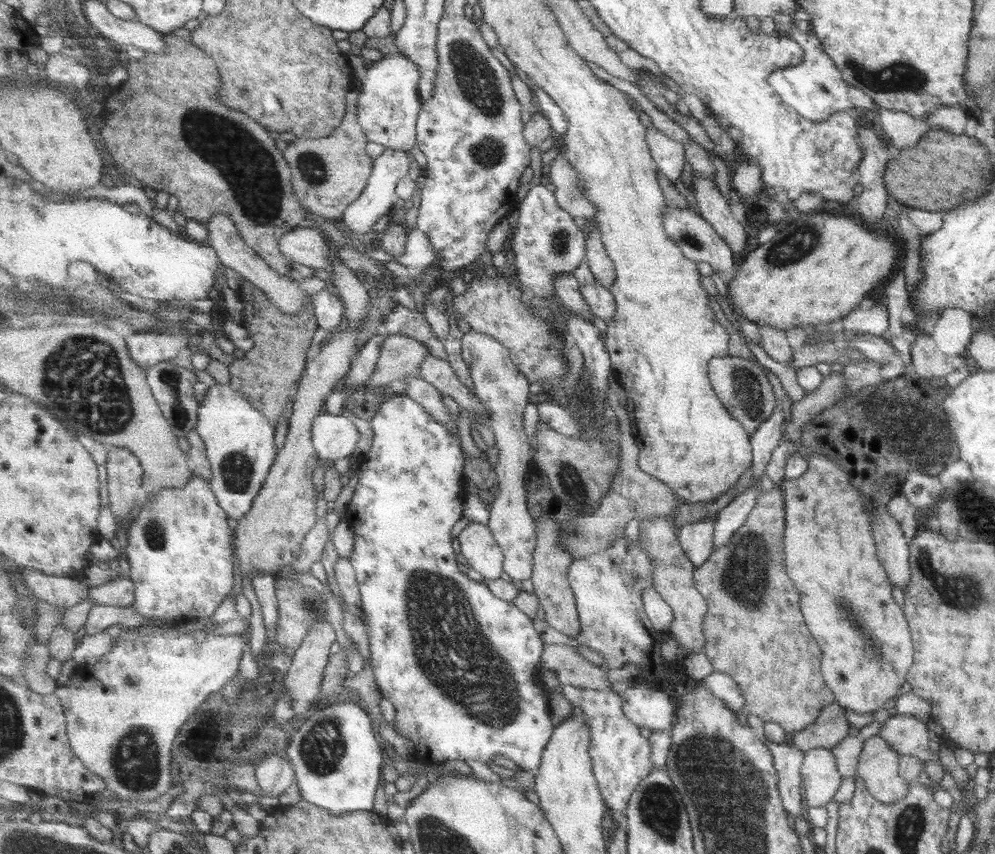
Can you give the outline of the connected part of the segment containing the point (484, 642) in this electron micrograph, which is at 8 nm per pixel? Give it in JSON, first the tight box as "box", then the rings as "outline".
{"box":[347,394,555,772],"outline":[[[408,394],[390,398],[382,403],[378,414],[373,418],[375,442],[370,452],[362,457],[359,466],[360,480],[351,503],[348,505],[347,519],[352,523],[357,534],[354,556],[350,558],[353,565],[360,592],[362,592],[364,612],[368,616],[367,627],[371,636],[371,650],[373,652],[373,667],[376,680],[383,696],[397,706],[398,733],[410,739],[417,748],[417,761],[427,765],[441,765],[443,760],[479,760],[489,763],[494,756],[504,756],[515,762],[518,768],[540,772],[543,765],[543,756],[555,736],[555,723],[551,707],[551,691],[543,683],[542,667],[543,654],[546,648],[540,632],[534,626],[532,619],[522,611],[515,602],[508,602],[492,593],[485,581],[476,582],[468,574],[464,574],[458,566],[456,548],[454,548],[454,528],[464,518],[465,473],[467,470],[466,456],[463,456],[462,442],[456,438],[451,430],[439,423],[433,414],[418,399]]]}

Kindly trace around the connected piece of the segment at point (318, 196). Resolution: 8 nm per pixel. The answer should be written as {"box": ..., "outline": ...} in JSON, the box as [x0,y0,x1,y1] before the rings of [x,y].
{"box":[285,91,375,221],"outline":[[[360,91],[348,94],[347,117],[334,135],[318,139],[298,137],[285,152],[293,170],[293,182],[299,201],[304,208],[328,221],[343,221],[348,208],[363,196],[375,172],[375,160],[368,154],[368,143],[371,140],[360,126],[361,98]]]}

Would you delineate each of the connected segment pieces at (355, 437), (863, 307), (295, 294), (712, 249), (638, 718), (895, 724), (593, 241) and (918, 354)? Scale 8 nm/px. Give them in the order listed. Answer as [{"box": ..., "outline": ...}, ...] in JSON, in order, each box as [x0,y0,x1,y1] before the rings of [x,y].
[{"box":[313,412,360,459],"outline":[[[324,412],[315,420],[313,441],[321,459],[349,458],[356,452],[360,440],[358,426],[347,416]]]},{"box":[842,292,888,337],"outline":[[[872,292],[860,306],[842,317],[842,330],[845,336],[873,334],[883,337],[888,333],[888,311],[882,298]]]},{"box":[206,215,331,316],"outline":[[[214,215],[212,221],[206,226],[209,234],[209,239],[206,243],[212,245],[218,251],[225,266],[236,270],[250,282],[254,282],[286,314],[291,314],[292,316],[300,314],[305,309],[305,304],[307,304],[309,299],[312,299],[321,290],[331,287],[328,280],[322,280],[319,277],[293,279],[273,269],[272,265],[249,245],[247,239],[239,231],[239,226],[235,220],[229,215]]]},{"box":[665,208,735,287],"outline":[[[670,208],[666,210],[665,225],[668,234],[679,243],[680,248],[688,258],[696,262],[708,262],[714,270],[714,277],[720,285],[729,287],[735,266],[732,258],[734,255],[728,243],[713,229],[713,226],[698,216],[692,209]]]},{"box":[623,686,677,733],"outline":[[[650,686],[630,688],[623,693],[626,714],[638,726],[671,733],[677,720],[677,706],[668,692]]]},{"box":[879,710,938,761],"outline":[[[901,710],[900,714],[894,715],[882,723],[879,735],[899,755],[912,755],[921,761],[938,761],[936,751],[930,751],[928,744],[927,723],[920,722],[914,715]]]},{"box":[587,227,619,289],"outline":[[[596,227],[587,240],[588,258],[587,262],[597,276],[597,279],[609,289],[619,278],[616,263],[608,252],[607,243],[604,242],[600,227]]]},{"box":[911,332,966,378],"outline":[[[918,332],[918,339],[911,346],[911,369],[918,373],[922,378],[938,377],[945,378],[951,372],[966,368],[965,356],[950,356],[943,354],[938,346],[935,344],[935,340],[930,334]]]}]

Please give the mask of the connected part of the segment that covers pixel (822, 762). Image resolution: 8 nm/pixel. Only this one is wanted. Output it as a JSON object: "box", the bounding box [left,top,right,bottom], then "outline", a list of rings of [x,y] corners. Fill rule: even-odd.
{"box":[801,749,841,807],"outline":[[[831,749],[807,750],[803,755],[801,775],[806,807],[825,807],[840,786],[841,774]]]}

